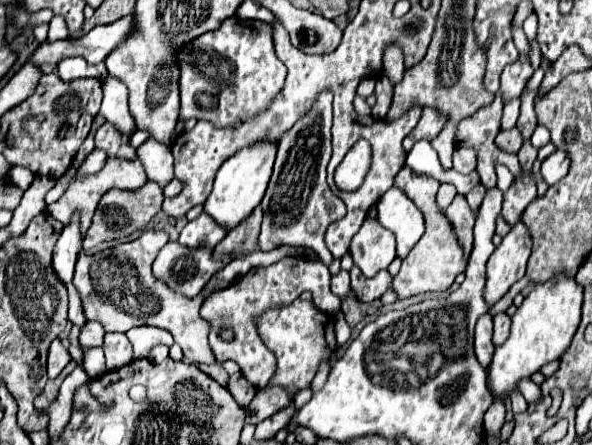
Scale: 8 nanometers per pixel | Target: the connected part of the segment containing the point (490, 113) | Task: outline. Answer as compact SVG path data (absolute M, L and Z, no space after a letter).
M498 91L498 93L496 93L496 99L492 101L492 105L478 109L474 115L470 115L470 117L466 117L466 119L462 119L462 121L458 123L458 127L456 127L456 137L454 137L454 145L458 143L460 147L472 147L472 149L476 151L476 157L478 157L476 171L478 171L478 175L480 175L480 183L482 183L486 189L490 189L490 187L496 185L494 163L499 163L508 167L514 177L520 176L521 173L517 154L505 154L492 143L500 131L502 105L504 105L502 93Z

